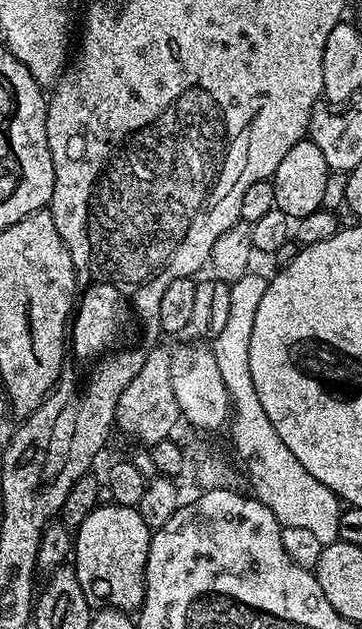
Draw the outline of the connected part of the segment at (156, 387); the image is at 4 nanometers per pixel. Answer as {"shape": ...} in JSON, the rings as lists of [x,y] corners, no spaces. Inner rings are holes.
{"shape":[[[156,346],[142,362],[142,370],[130,378],[130,386],[122,390],[116,403],[115,427],[141,440],[141,445],[151,446],[169,439],[173,435],[176,423],[181,423],[180,407],[174,398],[172,385],[172,357],[166,349]]]}

